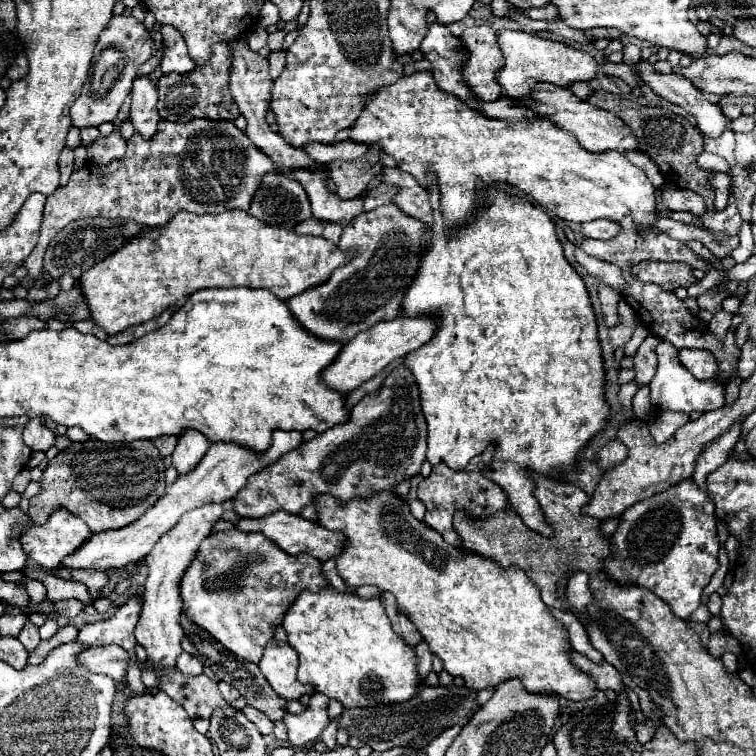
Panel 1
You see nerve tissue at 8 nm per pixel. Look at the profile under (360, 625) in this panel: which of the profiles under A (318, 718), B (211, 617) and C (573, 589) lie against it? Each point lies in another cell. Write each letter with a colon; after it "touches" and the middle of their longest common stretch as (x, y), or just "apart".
A: touches (323, 693)
B: touches (299, 595)
C: apart

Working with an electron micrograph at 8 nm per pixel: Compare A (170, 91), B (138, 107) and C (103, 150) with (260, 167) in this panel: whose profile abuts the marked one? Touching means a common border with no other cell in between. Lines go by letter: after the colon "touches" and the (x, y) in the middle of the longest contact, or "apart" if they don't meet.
A: touches (196, 118)
B: touches (152, 136)
C: touches (112, 160)

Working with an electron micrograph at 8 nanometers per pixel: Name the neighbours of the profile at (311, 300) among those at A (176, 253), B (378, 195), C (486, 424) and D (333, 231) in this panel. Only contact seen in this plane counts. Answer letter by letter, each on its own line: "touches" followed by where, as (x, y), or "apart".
A: touches (325, 281)
B: touches (378, 206)
C: touches (418, 269)
D: touches (340, 234)

